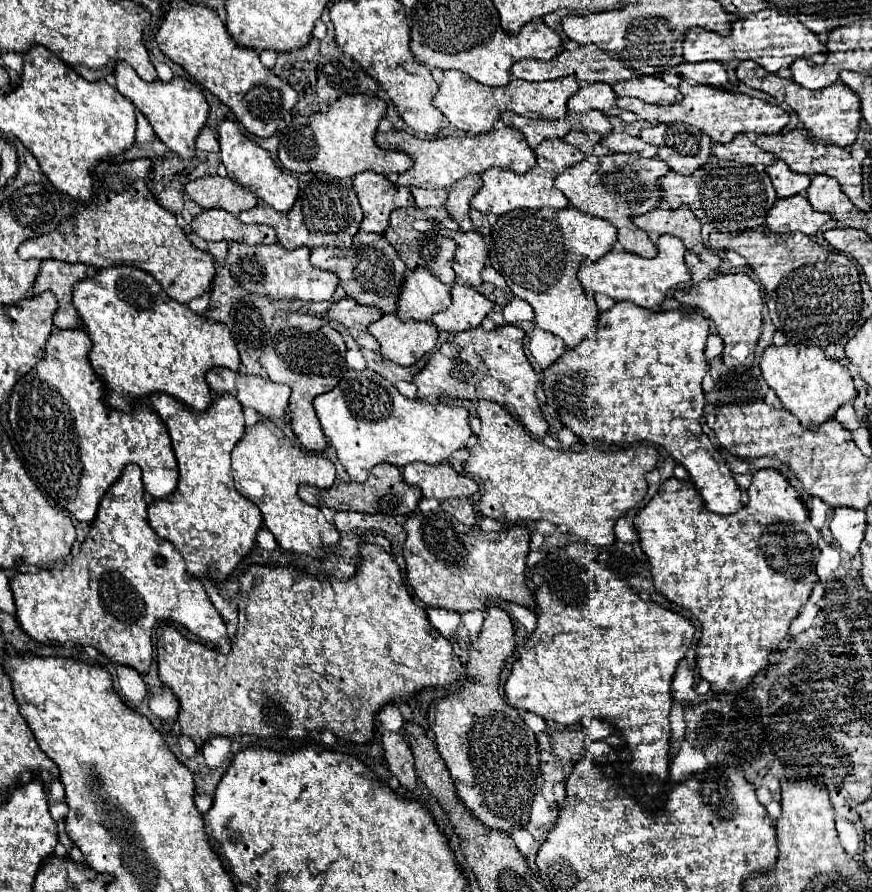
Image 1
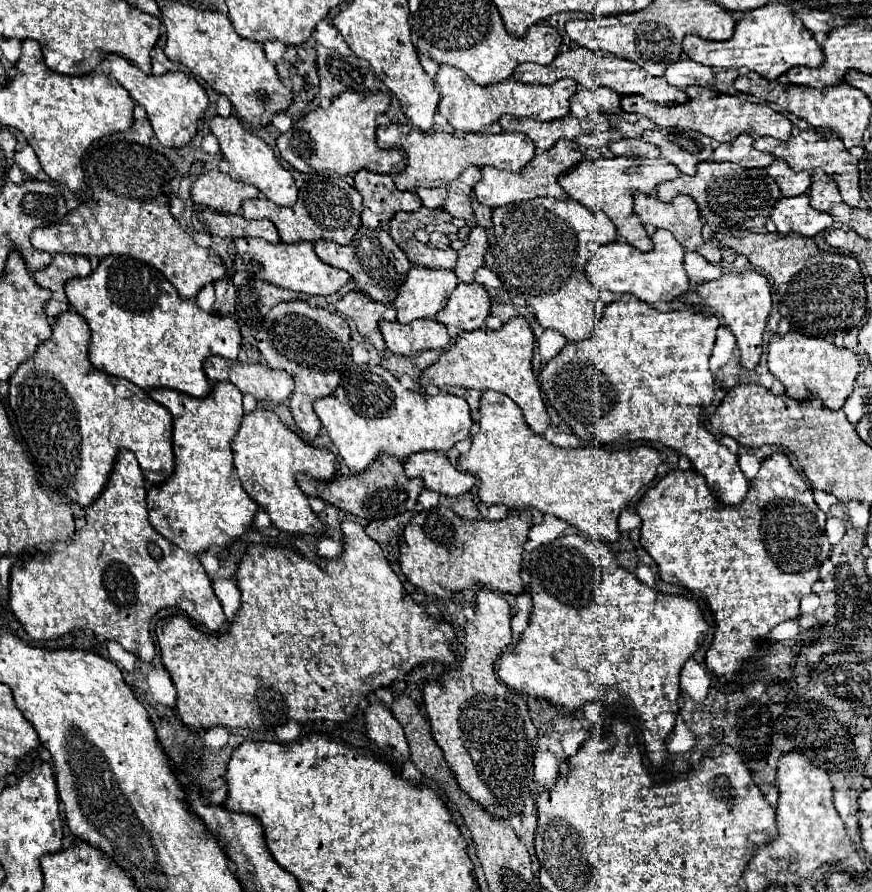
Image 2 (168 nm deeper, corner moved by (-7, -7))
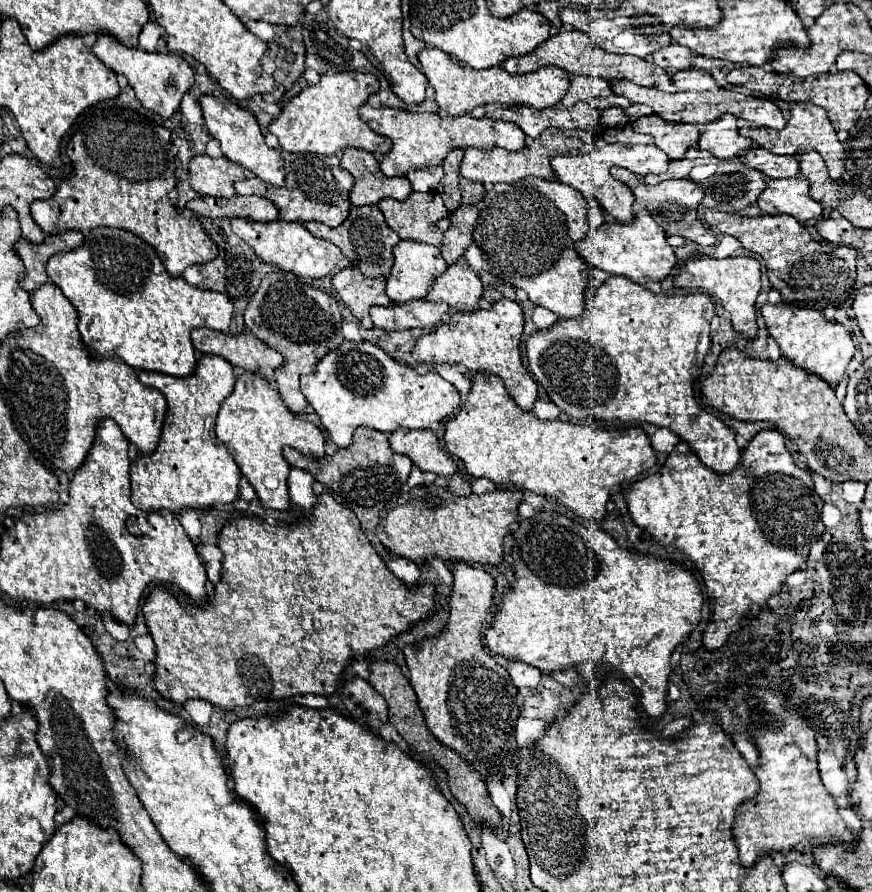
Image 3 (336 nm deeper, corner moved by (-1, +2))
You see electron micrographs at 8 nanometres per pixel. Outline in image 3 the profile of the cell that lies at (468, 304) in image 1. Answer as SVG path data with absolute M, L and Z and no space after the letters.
M462 256L434 280L426 298L430 302L450 304L452 312L472 312L478 308L482 298L482 282L476 272L468 268L466 258Z

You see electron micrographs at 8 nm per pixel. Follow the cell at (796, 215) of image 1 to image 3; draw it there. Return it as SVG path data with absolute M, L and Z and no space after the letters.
M802 176L768 180L764 194L758 196L758 206L764 214L790 214L798 222L822 216L822 206L808 194L810 182Z

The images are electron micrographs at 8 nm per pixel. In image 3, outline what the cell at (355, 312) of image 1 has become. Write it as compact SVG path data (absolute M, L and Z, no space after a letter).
M356 266L338 270L332 276L332 288L364 328L374 326L368 312L372 306L392 304L386 296L386 278L368 278Z

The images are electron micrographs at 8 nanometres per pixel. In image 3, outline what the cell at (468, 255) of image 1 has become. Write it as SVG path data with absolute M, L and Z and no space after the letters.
M460 204L458 210L448 214L450 220L450 228L444 232L444 240L442 240L442 258L452 264L456 262L460 256L464 256L466 248L472 244L472 230L478 218L478 208L476 206L464 206Z

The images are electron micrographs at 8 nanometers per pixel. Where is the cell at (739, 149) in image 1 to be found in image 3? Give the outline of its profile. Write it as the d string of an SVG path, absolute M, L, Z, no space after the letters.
M722 114L718 122L706 124L702 128L698 146L700 150L712 152L716 158L734 160L742 150L748 150L752 146L752 140L738 134L736 118L732 114Z

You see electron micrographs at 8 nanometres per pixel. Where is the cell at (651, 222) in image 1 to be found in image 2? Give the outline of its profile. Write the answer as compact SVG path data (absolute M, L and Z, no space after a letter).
M636 193L634 211L642 225L668 229L686 251L696 251L702 243L702 219L692 197L678 195L670 203L660 203L652 195Z

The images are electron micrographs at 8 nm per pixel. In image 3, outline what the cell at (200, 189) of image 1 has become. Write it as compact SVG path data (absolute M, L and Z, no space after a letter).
M198 154L188 164L190 186L202 196L222 196L230 198L234 192L234 182L244 180L244 168L228 158L210 158Z

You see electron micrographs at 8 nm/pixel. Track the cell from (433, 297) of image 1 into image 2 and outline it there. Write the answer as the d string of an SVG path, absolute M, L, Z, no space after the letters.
M412 267L394 301L400 323L414 319L434 319L446 307L448 295L458 285L454 271Z

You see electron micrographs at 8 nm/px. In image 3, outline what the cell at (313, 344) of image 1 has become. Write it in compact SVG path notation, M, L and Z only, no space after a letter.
M274 268L266 274L266 278L262 278L258 290L254 292L254 298L250 298L244 310L244 322L256 338L260 338L284 356L282 366L278 366L274 374L274 382L286 406L294 414L304 414L308 402L300 392L300 376L310 374L316 362L324 354L340 346L344 340L340 332L342 316L336 298L320 288L302 282L296 274Z

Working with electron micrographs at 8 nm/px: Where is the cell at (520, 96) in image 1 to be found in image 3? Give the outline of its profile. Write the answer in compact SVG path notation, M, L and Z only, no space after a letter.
M424 48L418 54L418 60L422 64L424 76L436 90L436 102L438 102L440 110L444 110L448 116L464 116L470 110L474 110L476 106L484 106L490 102L550 108L550 106L558 104L560 98L568 90L568 74L562 68L548 66L548 68L538 68L538 70L522 74L522 76L510 76L502 66L486 68L486 70L468 68L438 48Z

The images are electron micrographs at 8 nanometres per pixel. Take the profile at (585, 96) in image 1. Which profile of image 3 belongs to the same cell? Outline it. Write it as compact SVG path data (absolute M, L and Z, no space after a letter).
M570 74L570 88L566 96L562 98L564 106L572 106L580 100L590 102L596 98L608 98L612 94L610 84L604 78L594 78L594 76L580 76L580 74Z

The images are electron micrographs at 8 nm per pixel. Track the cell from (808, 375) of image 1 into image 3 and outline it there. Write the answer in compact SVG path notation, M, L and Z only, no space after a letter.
M764 304L760 308L766 328L770 336L778 342L782 356L800 366L802 370L818 374L822 380L826 380L830 386L836 386L838 380L844 376L848 362L854 356L854 342L850 338L850 332L838 324L838 322L828 322L820 310L812 308L798 308L790 304Z

